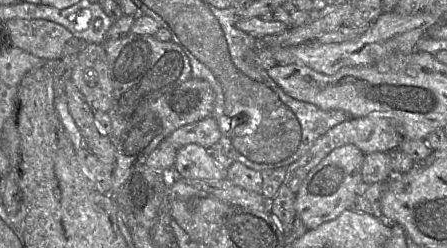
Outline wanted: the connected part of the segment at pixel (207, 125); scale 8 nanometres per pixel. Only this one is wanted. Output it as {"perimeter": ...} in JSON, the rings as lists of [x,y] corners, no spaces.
{"perimeter":[[[211,115],[196,123],[176,129],[167,138],[177,149],[189,145],[199,144],[206,149],[219,142],[221,131],[216,119]]]}

